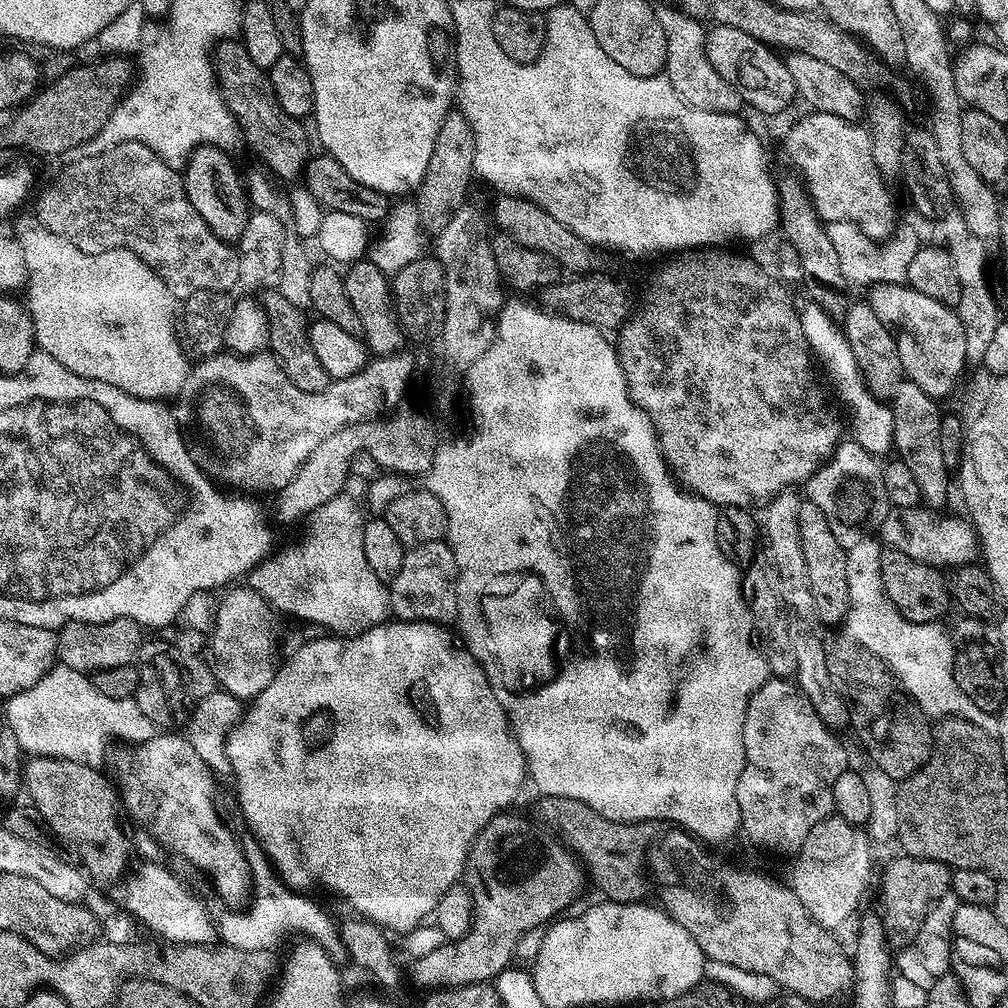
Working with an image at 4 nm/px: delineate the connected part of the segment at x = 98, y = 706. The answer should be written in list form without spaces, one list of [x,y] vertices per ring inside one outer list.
[[[65,664],[50,669],[34,687],[17,692],[6,701],[7,721],[19,742],[21,751],[29,755],[58,757],[101,767],[110,736],[144,743],[157,733],[158,726],[133,697],[112,698],[98,690],[87,674]]]

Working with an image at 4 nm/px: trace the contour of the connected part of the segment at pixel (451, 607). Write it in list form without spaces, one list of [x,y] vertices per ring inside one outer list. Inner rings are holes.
[[[444,540],[422,542],[408,548],[404,553],[402,570],[392,581],[388,590],[390,612],[398,620],[417,620],[427,624],[451,625],[456,619],[456,563],[452,548]]]

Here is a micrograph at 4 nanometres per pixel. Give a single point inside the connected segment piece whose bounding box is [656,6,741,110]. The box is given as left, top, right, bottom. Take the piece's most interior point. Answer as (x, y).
(686, 66)

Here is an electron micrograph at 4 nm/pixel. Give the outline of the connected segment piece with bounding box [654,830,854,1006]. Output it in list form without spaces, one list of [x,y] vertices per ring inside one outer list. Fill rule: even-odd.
[[[668,831],[672,832],[665,834],[664,844],[657,843],[654,848],[655,855],[657,852],[664,856],[662,908],[670,918],[674,918],[674,922],[678,922],[678,926],[688,931],[694,942],[698,942],[708,960],[738,966],[738,970],[750,970],[754,974],[766,974],[766,978],[774,978],[785,993],[811,1000],[816,1006],[842,995],[844,991],[847,993],[853,987],[854,964],[849,953],[847,956],[840,949],[839,942],[832,937],[835,935],[809,914],[787,883],[779,884],[760,872],[751,872],[736,864],[723,864],[718,857],[704,852],[705,845],[691,832]]]

